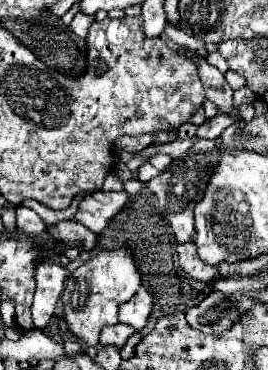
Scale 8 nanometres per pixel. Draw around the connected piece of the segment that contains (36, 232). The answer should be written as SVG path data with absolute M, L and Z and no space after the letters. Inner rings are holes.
M16 208L16 222L18 222L18 230L22 230L24 234L32 236L32 238L44 238L46 232L46 224L42 222L42 218L32 212L30 208Z

